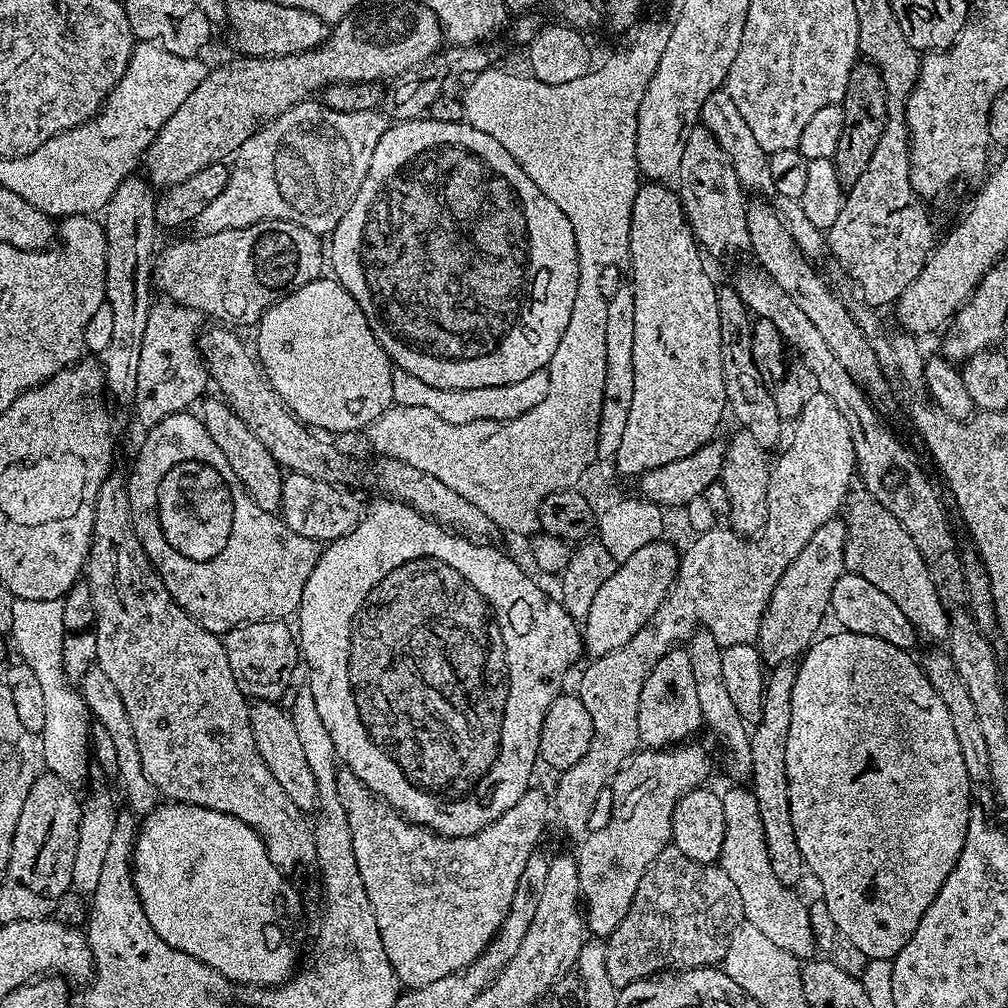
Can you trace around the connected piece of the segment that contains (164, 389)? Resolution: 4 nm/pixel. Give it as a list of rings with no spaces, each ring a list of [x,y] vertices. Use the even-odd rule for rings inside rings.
[[[153,303],[150,318],[146,322],[146,334],[142,334],[142,359],[138,362],[138,390],[134,413],[136,412],[137,418],[144,426],[162,422],[162,418],[170,418],[170,414],[175,412],[191,409],[193,407],[191,404],[195,405],[205,395],[204,387],[209,387],[210,384],[208,369],[204,366],[204,358],[200,355],[198,343],[202,331],[201,313],[193,308],[187,308],[185,304],[163,303]]]

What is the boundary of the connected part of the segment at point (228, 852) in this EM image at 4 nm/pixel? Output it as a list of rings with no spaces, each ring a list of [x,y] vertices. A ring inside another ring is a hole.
[[[164,802],[147,813],[143,820],[136,833],[136,843],[132,845],[132,881],[136,887],[136,895],[139,896],[142,906],[146,910],[146,922],[150,922],[150,926],[154,926],[154,934],[158,934],[158,938],[162,938],[162,942],[174,946],[174,950],[182,950],[186,954],[198,958],[198,962],[215,969],[233,985],[275,986],[283,984],[285,980],[289,979],[297,967],[296,927],[300,924],[300,896],[296,893],[294,885],[284,884],[285,873],[281,869],[266,870],[268,851],[260,835],[257,832],[250,834],[252,827],[246,822],[242,822],[237,816],[222,814],[218,810],[210,810],[193,804]]]

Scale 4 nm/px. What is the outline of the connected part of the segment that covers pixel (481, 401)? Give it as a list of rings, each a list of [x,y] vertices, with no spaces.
[[[393,367],[393,398],[392,403],[397,408],[406,406],[422,406],[438,414],[445,422],[466,423],[482,420],[513,420],[522,414],[533,413],[550,394],[552,385],[551,367],[534,370],[522,382],[510,382],[510,386],[488,386],[474,390],[446,390],[438,386],[426,386],[422,378],[414,378],[410,370]]]

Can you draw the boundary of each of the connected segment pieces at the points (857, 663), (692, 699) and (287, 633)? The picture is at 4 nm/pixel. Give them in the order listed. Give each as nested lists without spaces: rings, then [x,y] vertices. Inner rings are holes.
[[[840,630],[838,634],[832,634],[826,638],[821,637],[812,643],[804,652],[801,660],[799,661],[800,668],[794,678],[792,688],[790,690],[790,724],[788,726],[788,734],[784,744],[782,744],[782,750],[786,754],[785,761],[787,765],[787,786],[788,786],[788,798],[789,808],[792,816],[792,824],[794,826],[795,834],[797,836],[798,846],[801,848],[801,856],[804,860],[805,867],[816,876],[820,888],[822,890],[821,897],[828,906],[828,910],[832,917],[834,917],[834,923],[838,928],[846,933],[846,936],[850,937],[851,941],[855,943],[858,952],[866,959],[874,958],[876,962],[886,962],[895,959],[896,956],[901,954],[911,943],[912,937],[916,935],[916,931],[920,926],[925,914],[928,912],[928,908],[937,899],[940,893],[943,891],[944,885],[952,875],[953,870],[959,864],[960,857],[963,856],[964,845],[967,844],[967,836],[971,827],[971,810],[972,810],[972,785],[973,782],[970,778],[968,761],[973,758],[973,753],[968,750],[968,744],[964,741],[964,732],[960,729],[960,720],[956,717],[956,712],[952,709],[950,701],[944,697],[944,692],[938,685],[932,681],[930,673],[924,669],[924,664],[920,661],[920,656],[912,648],[907,648],[907,643],[898,640],[887,640],[886,638],[878,638],[877,636],[871,636],[865,632],[850,632],[847,630]]]
[[[676,654],[650,682],[645,692],[642,714],[644,742],[649,749],[670,751],[697,744],[708,734],[706,709],[702,707],[702,690],[698,686],[695,659],[688,654]]]
[[[263,620],[262,622],[250,622],[238,626],[234,630],[223,633],[226,659],[230,661],[230,674],[234,674],[234,682],[238,682],[238,690],[249,701],[270,700],[283,701],[284,691],[292,680],[292,671],[296,668],[296,660],[301,659],[302,653],[297,637],[287,628],[284,620]]]

